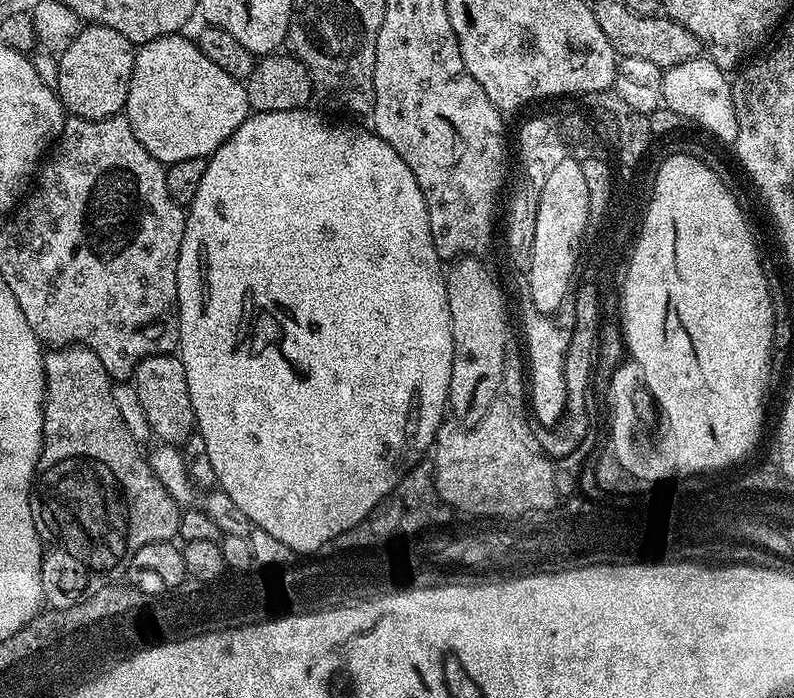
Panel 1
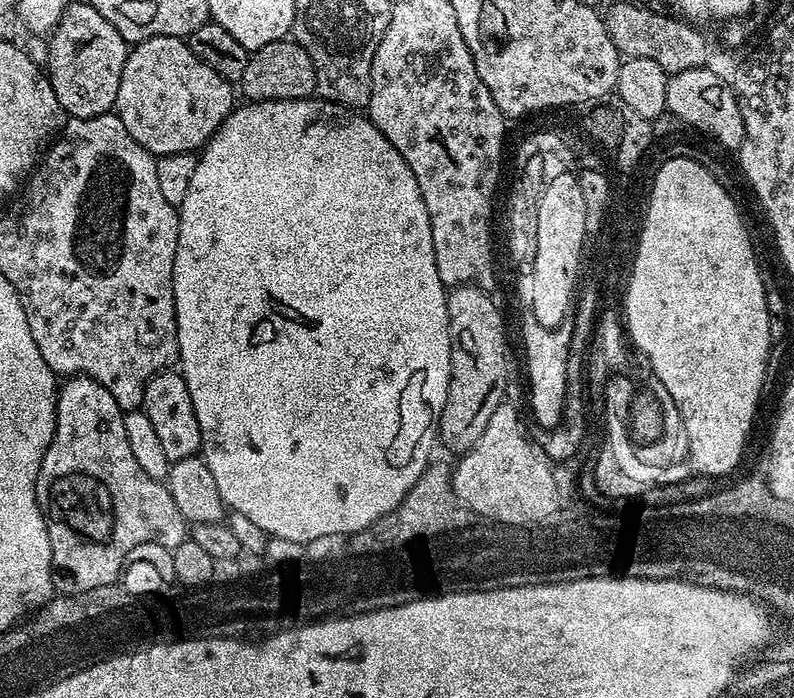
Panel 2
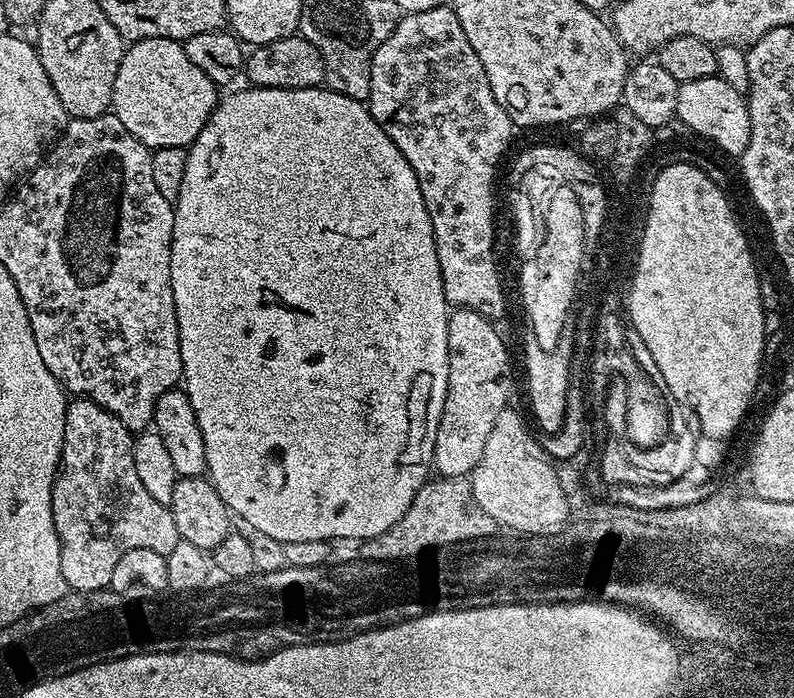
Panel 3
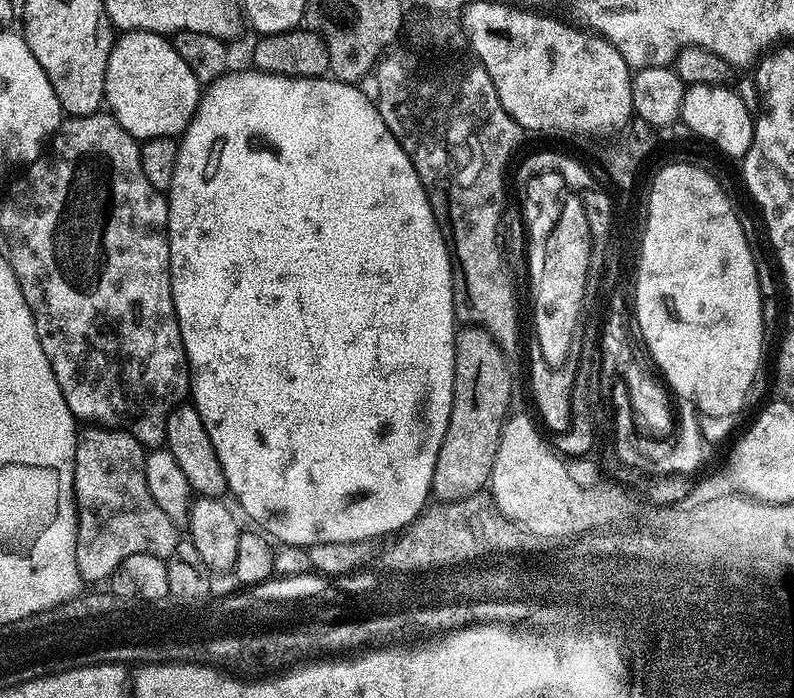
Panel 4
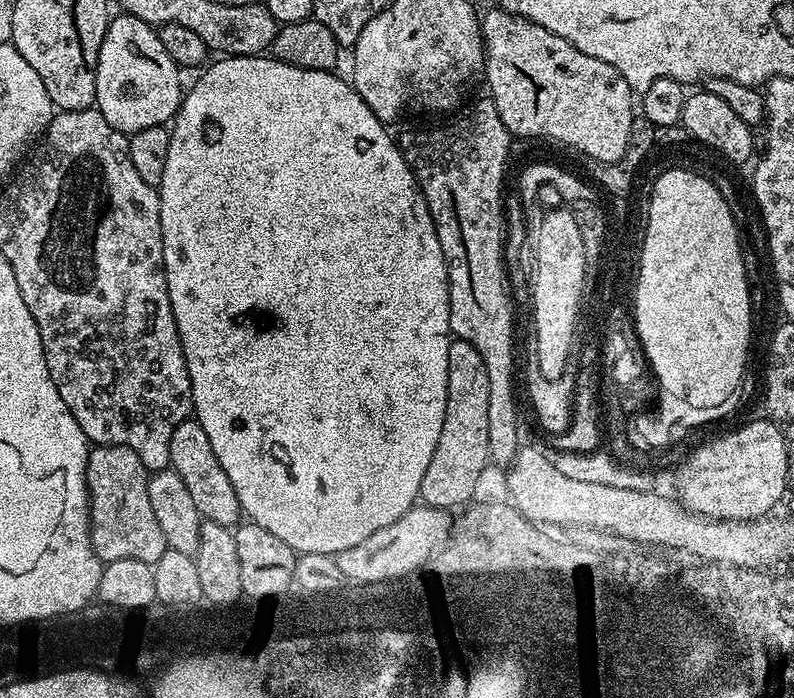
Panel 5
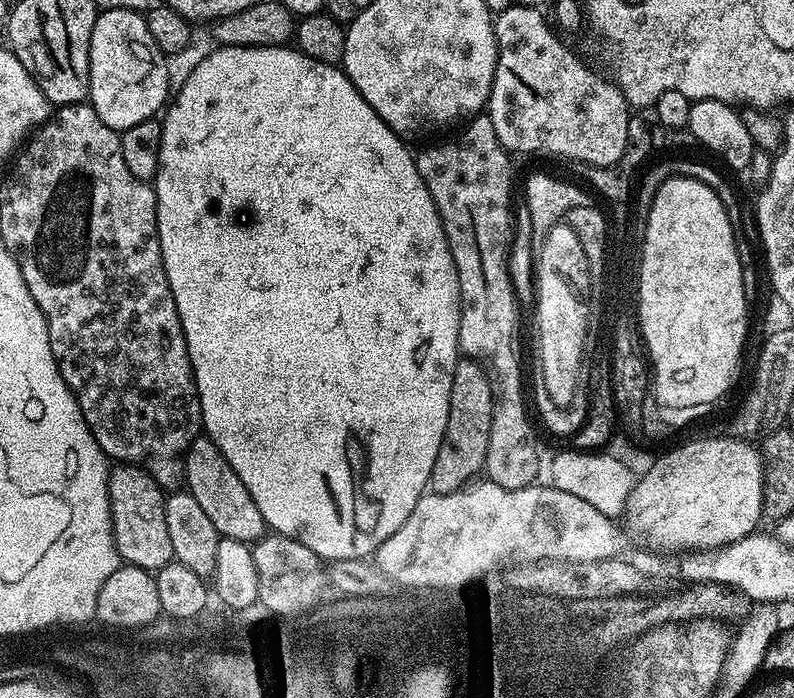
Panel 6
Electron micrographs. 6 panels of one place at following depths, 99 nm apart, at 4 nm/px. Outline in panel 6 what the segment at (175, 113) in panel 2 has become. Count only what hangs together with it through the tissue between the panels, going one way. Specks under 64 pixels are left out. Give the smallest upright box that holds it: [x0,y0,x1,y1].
[88,8,170,130]

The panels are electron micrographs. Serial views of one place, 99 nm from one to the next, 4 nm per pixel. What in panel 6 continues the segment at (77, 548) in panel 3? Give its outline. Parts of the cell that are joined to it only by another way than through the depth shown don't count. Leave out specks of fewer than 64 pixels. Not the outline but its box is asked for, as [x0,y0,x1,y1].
[108,462,173,570]

